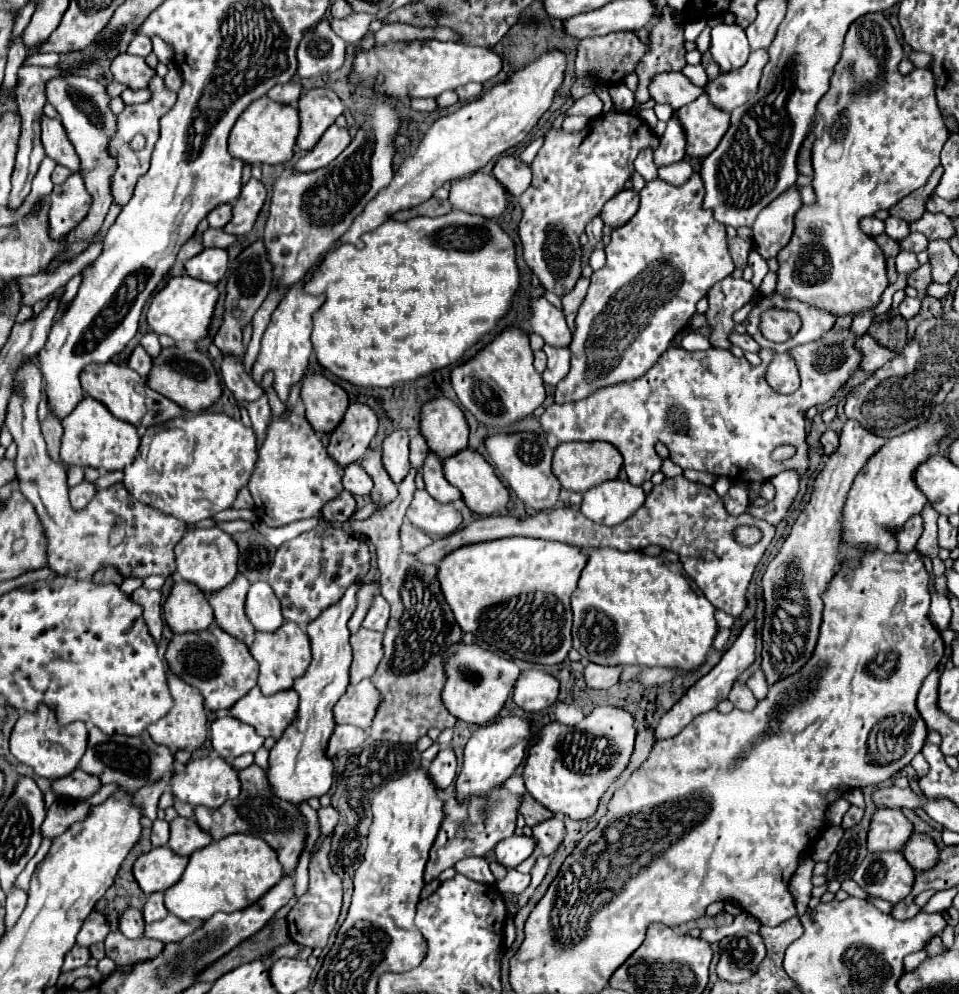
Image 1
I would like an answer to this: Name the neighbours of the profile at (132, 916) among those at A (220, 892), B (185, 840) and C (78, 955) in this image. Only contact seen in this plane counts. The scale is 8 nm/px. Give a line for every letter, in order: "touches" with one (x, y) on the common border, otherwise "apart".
A: apart
B: apart
C: apart

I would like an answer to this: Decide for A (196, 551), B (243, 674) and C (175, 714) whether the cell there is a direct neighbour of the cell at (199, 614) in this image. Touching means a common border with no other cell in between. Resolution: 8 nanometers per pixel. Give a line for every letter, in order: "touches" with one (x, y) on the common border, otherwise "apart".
A: touches (196, 585)
B: touches (194, 631)
C: apart

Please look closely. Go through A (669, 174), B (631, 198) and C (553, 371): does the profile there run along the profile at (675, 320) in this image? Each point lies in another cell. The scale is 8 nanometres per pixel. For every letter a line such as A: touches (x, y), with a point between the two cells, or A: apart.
A: touches (674, 184)
B: touches (632, 214)
C: touches (567, 371)

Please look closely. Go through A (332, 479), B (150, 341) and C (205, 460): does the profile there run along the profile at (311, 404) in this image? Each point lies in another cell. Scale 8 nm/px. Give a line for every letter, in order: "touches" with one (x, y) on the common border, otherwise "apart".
A: touches (310, 423)
B: apart
C: apart

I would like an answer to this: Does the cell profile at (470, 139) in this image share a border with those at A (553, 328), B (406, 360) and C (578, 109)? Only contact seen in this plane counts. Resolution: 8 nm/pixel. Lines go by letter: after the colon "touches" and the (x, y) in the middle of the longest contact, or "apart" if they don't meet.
A: apart
B: touches (363, 233)
C: apart

